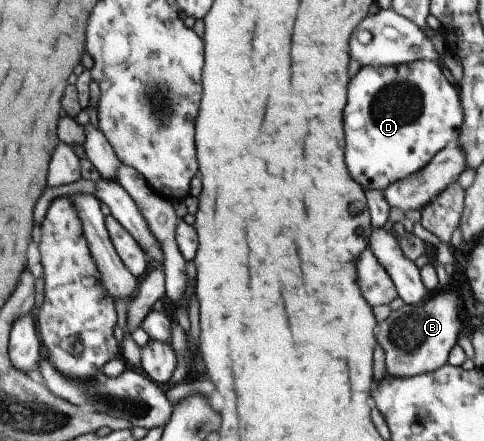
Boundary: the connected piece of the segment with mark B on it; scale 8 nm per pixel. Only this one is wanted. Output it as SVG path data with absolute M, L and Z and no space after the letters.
M453 284L431 293L421 303L404 304L391 310L385 321L377 323L379 331L375 335L375 341L383 351L386 375L413 377L439 369L457 343L466 316L463 298Z

